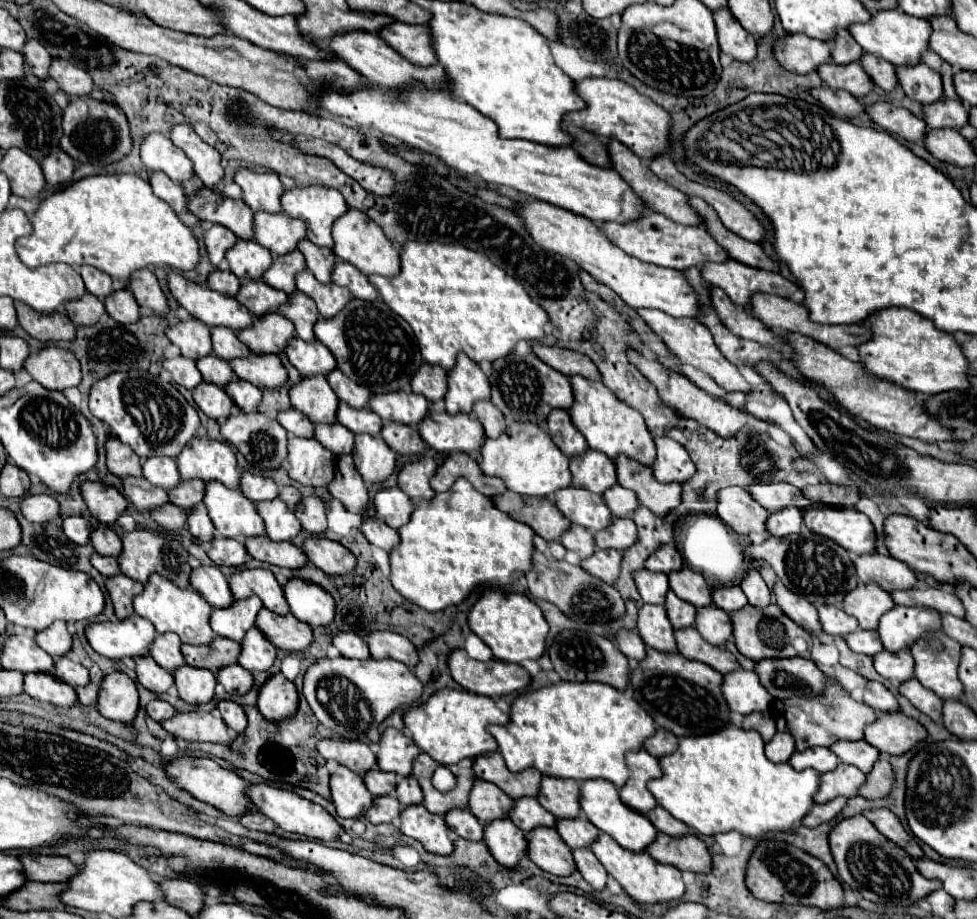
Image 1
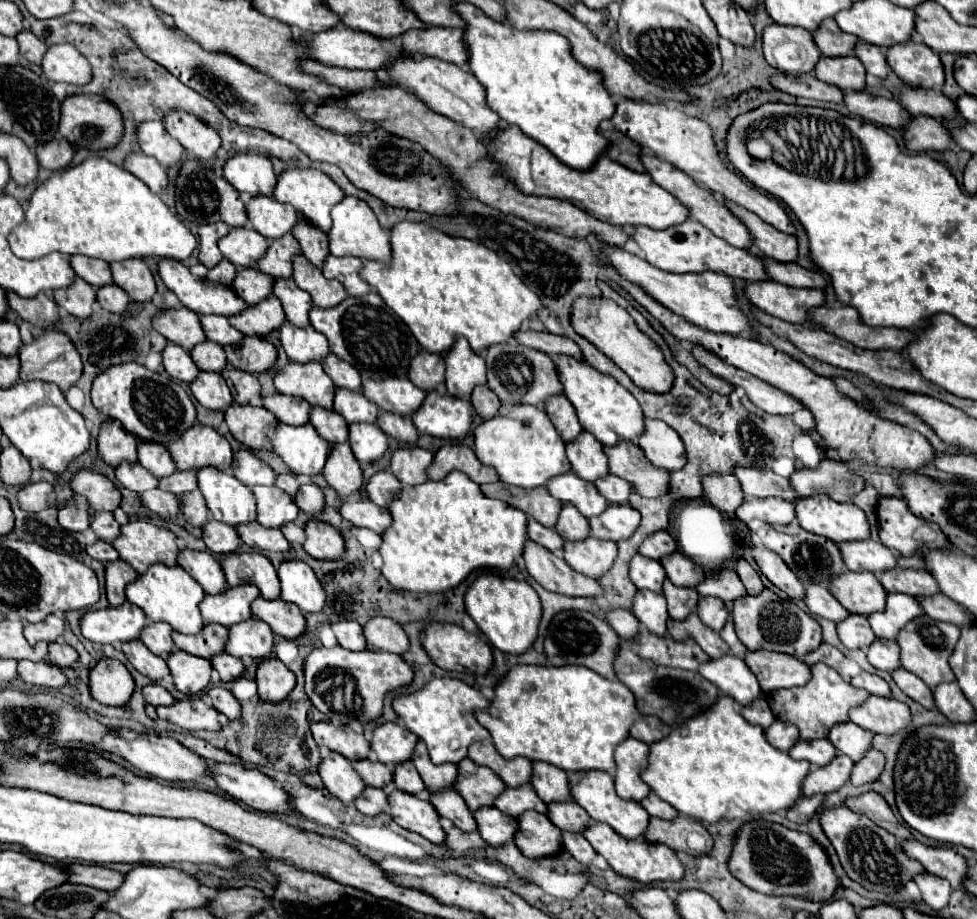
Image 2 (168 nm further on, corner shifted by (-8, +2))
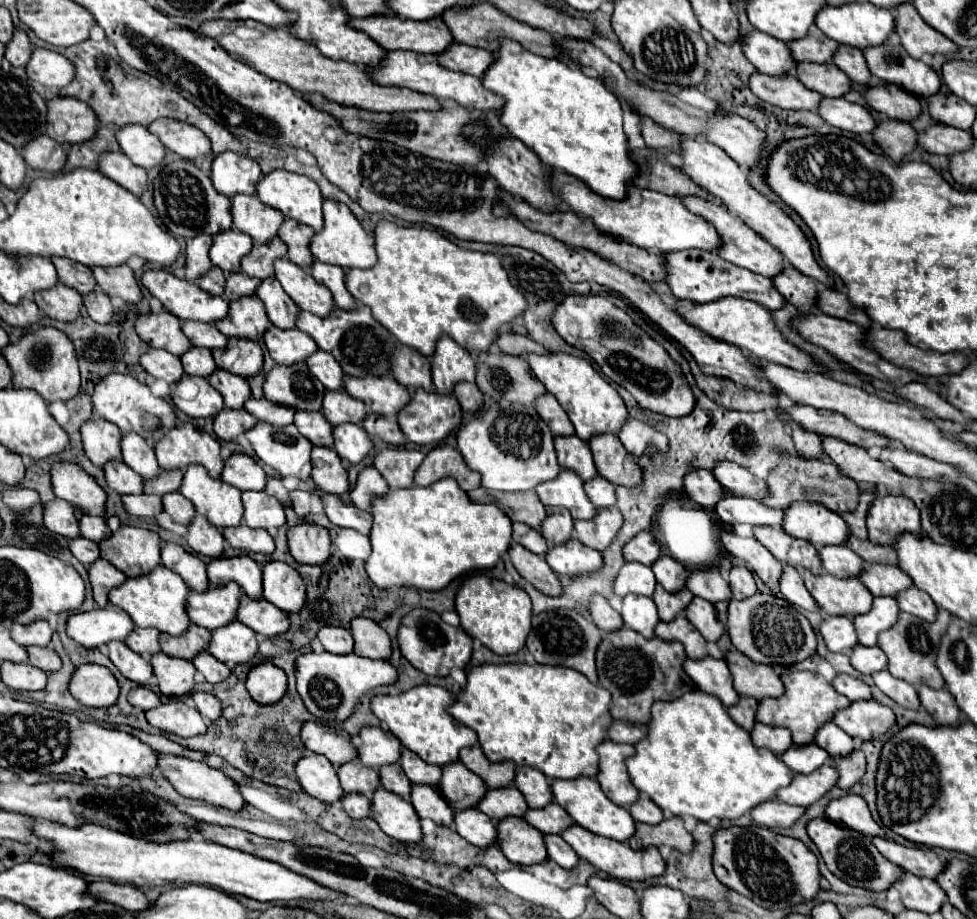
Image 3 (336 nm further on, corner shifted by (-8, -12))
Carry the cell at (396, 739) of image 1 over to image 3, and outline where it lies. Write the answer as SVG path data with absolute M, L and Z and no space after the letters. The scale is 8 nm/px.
M364 726L358 732L358 736L362 740L362 746L358 748L358 760L362 764L374 766L378 770L384 764L398 762L398 754L402 750L402 744L388 730Z

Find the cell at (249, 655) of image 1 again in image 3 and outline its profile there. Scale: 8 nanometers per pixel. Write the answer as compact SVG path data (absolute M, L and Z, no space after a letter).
M234 620L226 626L212 630L210 644L206 648L214 658L228 664L230 668L242 662L252 660L258 650L256 632L250 630L246 624Z

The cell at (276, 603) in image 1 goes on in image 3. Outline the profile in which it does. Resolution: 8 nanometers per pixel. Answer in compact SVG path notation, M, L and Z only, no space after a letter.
M250 556L214 558L206 566L210 586L222 586L222 582L236 582L250 598L262 594L262 570Z

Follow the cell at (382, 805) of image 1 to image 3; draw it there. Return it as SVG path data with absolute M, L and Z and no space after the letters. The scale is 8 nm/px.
M344 794L340 798L344 812L350 818L366 818L370 816L370 798L366 798L364 794Z

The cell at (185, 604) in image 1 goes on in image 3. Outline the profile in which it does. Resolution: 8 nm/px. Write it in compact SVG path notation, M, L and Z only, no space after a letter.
M158 564L152 572L138 576L138 578L126 578L124 584L112 588L108 592L108 600L114 606L122 608L136 626L156 628L160 632L178 636L178 634L186 632L186 626L190 624L190 620L186 618L186 610L182 610L182 602L188 592L190 592L188 586L182 582L182 578L178 578L178 574L174 574L166 566Z

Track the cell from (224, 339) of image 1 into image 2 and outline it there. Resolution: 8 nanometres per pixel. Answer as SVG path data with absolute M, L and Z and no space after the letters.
M204 316L200 320L202 320L204 332L206 332L206 338L210 342L216 342L220 346L240 346L242 344L244 334L238 332L228 322L228 318L222 318L222 316Z

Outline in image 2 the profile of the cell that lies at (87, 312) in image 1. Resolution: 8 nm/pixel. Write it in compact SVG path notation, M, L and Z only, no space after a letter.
M78 278L74 288L66 288L66 292L54 292L54 300L68 314L76 318L90 318L96 304L96 290L86 280Z

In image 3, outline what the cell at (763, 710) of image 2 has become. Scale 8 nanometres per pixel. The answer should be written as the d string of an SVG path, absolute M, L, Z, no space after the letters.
M740 696L740 700L728 708L728 714L730 718L742 726L744 730L752 730L754 724L756 724L756 718L754 718L754 712L756 712L756 706L758 706L758 700L756 698L748 698L748 696Z

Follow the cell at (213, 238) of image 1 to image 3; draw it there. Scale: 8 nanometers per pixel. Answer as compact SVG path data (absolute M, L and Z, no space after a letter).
M200 234L196 238L186 240L186 274L184 278L190 282L198 282L206 270L210 270L212 262L208 258L208 250L212 246L212 236Z

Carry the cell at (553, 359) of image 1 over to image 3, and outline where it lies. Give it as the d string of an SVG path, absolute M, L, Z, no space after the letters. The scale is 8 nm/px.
M502 332L494 342L502 352L512 354L512 356L520 356L524 352L536 352L536 354L546 354L548 352L538 342L532 342L532 338L526 338L526 336L514 334L514 332Z

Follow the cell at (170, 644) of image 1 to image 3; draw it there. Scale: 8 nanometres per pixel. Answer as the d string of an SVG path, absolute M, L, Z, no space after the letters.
M134 628L134 630L126 636L124 644L126 644L130 650L138 652L144 660L150 660L152 654L160 652L158 634L160 634L160 632L154 630L154 628Z

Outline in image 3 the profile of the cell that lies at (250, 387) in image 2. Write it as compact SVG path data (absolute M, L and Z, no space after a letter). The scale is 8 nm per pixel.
M216 368L208 376L208 382L222 394L226 408L242 408L246 398L252 396L246 378L228 374L226 370L220 370L220 368Z

